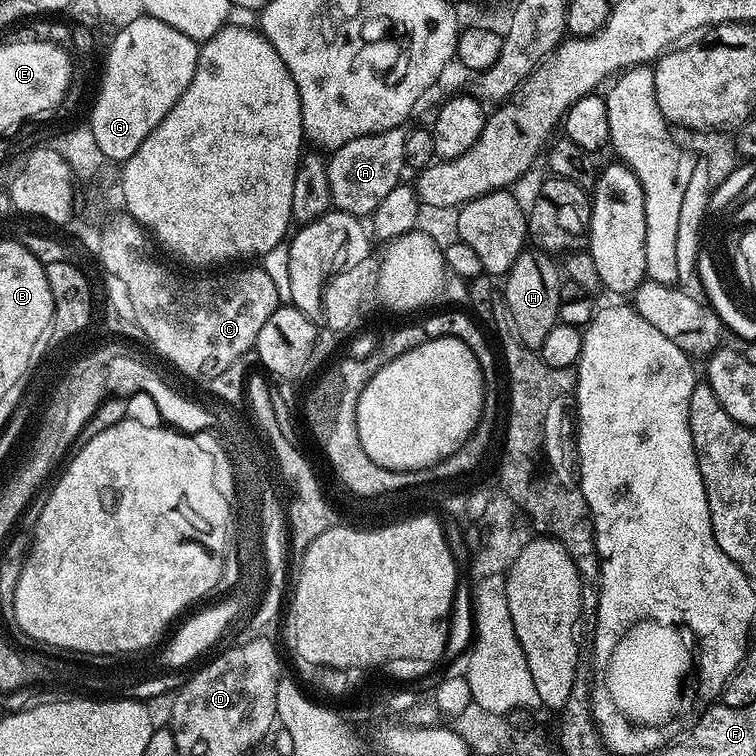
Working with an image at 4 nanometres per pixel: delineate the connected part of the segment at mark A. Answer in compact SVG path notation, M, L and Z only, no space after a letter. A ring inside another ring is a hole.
M398 127L382 130L378 134L366 134L362 138L346 142L327 157L330 194L333 205L339 211L369 208L373 213L386 194L401 183L400 175L406 172L402 154L404 133L405 129Z

